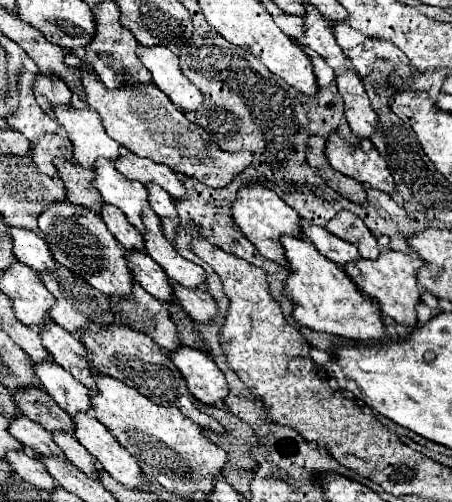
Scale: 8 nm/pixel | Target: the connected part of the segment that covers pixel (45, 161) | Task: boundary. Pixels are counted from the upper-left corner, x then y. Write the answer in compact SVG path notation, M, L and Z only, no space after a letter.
M59 134L59 136L43 136L37 144L33 142L33 152L31 152L33 162L37 164L37 168L51 176L51 178L59 178L59 170L53 164L55 158L63 158L69 162L75 162L75 154L73 154L73 144L67 136Z

